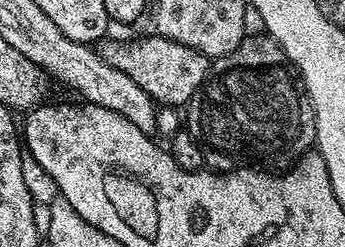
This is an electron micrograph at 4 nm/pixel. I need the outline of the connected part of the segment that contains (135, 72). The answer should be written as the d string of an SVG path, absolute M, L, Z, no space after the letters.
M158 34L150 35L129 43L108 39L100 45L100 56L115 69L129 75L158 105L184 107L207 81L212 61L192 47L183 46Z

